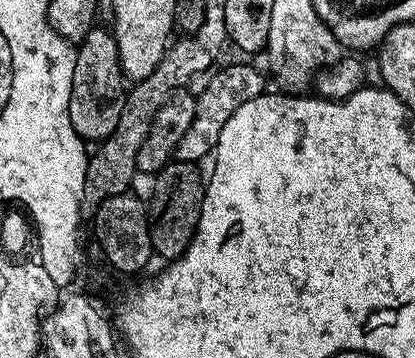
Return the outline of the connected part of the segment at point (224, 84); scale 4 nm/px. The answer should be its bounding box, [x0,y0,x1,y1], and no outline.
[175,64,264,162]

